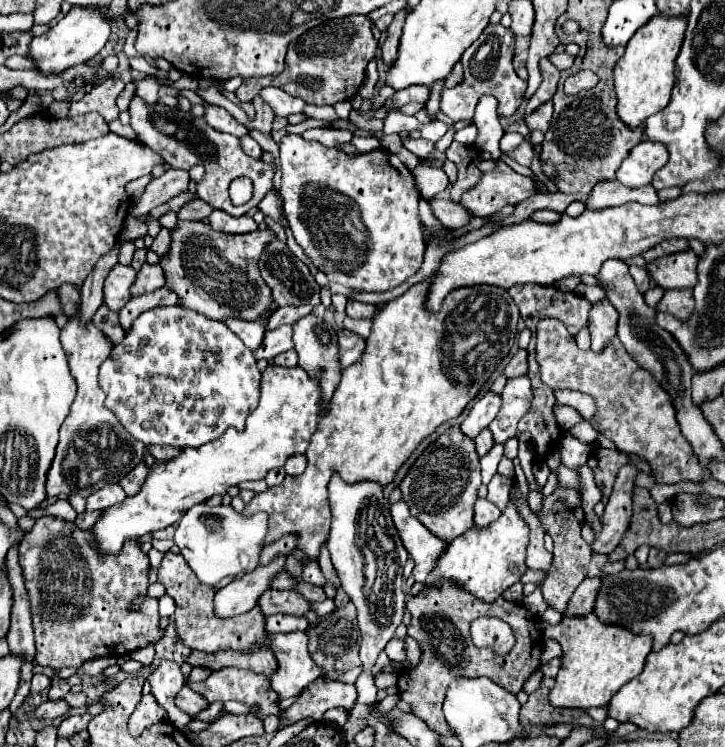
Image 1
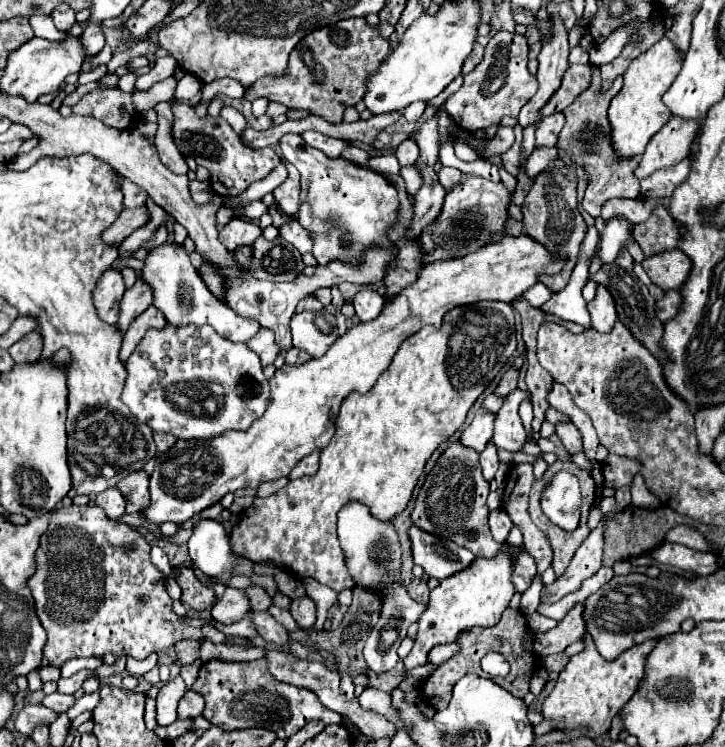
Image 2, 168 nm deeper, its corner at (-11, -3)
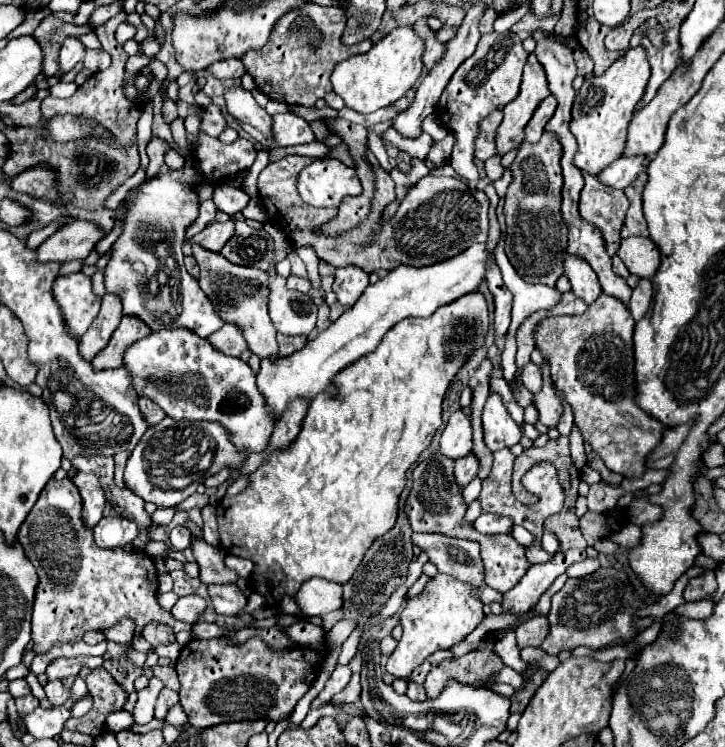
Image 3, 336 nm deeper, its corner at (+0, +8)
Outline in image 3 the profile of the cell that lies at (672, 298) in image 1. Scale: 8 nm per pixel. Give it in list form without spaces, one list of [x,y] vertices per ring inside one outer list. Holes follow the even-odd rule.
[[[642,278],[630,296],[630,312],[632,312],[634,320],[640,320],[646,314],[650,302],[652,302],[652,296],[654,296],[652,282],[648,278]]]

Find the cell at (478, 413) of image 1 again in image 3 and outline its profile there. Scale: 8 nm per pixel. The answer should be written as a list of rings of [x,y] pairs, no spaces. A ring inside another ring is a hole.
[[[454,412],[440,438],[440,454],[452,460],[466,456],[472,450],[472,428],[464,412]]]

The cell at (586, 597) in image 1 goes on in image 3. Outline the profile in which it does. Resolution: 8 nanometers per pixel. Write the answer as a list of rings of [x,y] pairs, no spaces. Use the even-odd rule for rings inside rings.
[[[534,616],[520,628],[516,628],[516,644],[520,650],[526,646],[538,646],[546,634],[548,634],[546,616]]]

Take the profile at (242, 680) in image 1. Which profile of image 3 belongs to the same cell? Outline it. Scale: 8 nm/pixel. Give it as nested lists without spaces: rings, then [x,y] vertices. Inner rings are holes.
[[[326,630],[316,648],[296,646],[274,650],[262,638],[250,638],[242,644],[234,644],[230,638],[190,640],[176,660],[176,672],[182,684],[180,706],[188,716],[188,724],[196,730],[222,722],[258,718],[278,722],[294,710],[312,686],[326,654],[330,654]]]

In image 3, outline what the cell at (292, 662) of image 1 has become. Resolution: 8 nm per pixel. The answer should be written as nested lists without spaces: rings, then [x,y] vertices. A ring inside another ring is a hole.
[[[210,584],[208,596],[214,610],[224,616],[238,614],[246,604],[246,596],[240,592],[236,584]]]

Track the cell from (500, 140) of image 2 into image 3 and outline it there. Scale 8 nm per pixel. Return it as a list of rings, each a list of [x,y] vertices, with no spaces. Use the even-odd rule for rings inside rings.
[[[490,32],[480,38],[476,52],[466,58],[460,68],[450,78],[448,86],[444,88],[436,114],[442,122],[442,126],[454,134],[454,150],[450,154],[450,166],[454,172],[468,182],[472,190],[476,190],[478,184],[478,170],[474,166],[474,140],[476,140],[476,124],[488,112],[496,110],[502,104],[512,102],[520,92],[520,80],[522,80],[522,68],[526,64],[528,52],[522,48],[522,40],[514,32]]]

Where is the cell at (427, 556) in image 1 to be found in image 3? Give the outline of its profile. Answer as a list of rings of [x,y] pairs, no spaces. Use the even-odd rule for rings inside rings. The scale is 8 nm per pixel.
[[[414,534],[412,542],[428,554],[438,572],[448,574],[464,584],[472,584],[474,588],[484,584],[484,564],[478,542],[444,534]]]

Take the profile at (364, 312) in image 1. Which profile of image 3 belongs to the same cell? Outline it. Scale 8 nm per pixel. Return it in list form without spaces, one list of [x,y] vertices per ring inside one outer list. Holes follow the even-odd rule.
[[[354,264],[336,268],[332,290],[342,306],[354,306],[356,300],[366,290],[366,286],[368,286],[368,274],[362,268],[356,268]]]

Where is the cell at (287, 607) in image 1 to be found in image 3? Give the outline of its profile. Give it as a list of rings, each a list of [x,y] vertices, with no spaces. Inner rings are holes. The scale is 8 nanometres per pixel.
[[[192,534],[190,548],[196,564],[200,566],[200,580],[204,584],[234,584],[238,580],[238,574],[224,566],[224,552],[220,548],[210,546],[196,534]]]

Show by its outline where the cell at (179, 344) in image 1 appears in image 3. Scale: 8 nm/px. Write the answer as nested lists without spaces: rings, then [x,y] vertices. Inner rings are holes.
[[[186,328],[178,330],[160,330],[152,332],[150,336],[142,338],[140,342],[132,344],[124,354],[124,368],[132,374],[134,388],[138,396],[148,396],[164,412],[174,420],[204,420],[204,422],[218,422],[228,430],[230,442],[236,446],[238,452],[252,454],[252,452],[264,452],[268,448],[268,440],[274,430],[274,412],[266,404],[264,396],[256,388],[256,376],[252,374],[250,366],[242,362],[240,358],[224,356],[222,352],[216,352],[204,338],[196,336],[194,332],[188,332]]]

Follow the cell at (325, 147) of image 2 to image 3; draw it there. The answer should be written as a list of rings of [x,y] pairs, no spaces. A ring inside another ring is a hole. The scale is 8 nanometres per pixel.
[[[274,114],[272,116],[272,134],[268,138],[270,146],[294,146],[314,142],[314,132],[308,122],[296,114]]]

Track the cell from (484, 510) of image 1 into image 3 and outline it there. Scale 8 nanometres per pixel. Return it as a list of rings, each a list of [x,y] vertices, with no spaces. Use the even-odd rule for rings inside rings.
[[[482,514],[474,520],[474,528],[480,534],[510,534],[512,530],[512,520],[496,514]]]

